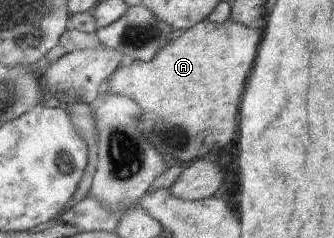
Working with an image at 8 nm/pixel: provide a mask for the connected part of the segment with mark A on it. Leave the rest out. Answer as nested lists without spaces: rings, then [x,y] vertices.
[[[231,18],[222,23],[201,21],[180,32],[177,38],[173,38],[156,51],[150,61],[141,61],[135,57],[135,61],[130,66],[115,71],[110,76],[107,90],[104,92],[125,95],[137,101],[146,116],[149,112],[149,130],[147,126],[140,127],[144,133],[149,132],[147,141],[157,144],[157,148],[161,148],[158,151],[165,153],[172,162],[176,159],[185,162],[203,159],[207,152],[215,148],[223,148],[237,136],[237,108],[241,102],[245,80],[256,62],[259,40],[261,40],[259,30],[253,30],[252,26],[239,24]]]

